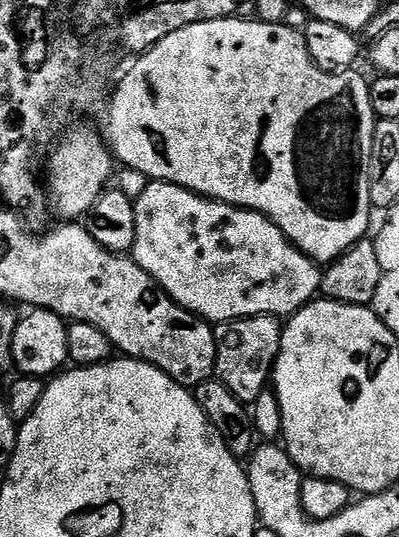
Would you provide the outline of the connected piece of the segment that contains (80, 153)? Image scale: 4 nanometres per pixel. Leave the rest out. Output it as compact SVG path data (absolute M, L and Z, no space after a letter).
M74 129L71 131L70 134L67 135L66 138L63 139L62 142L59 143L58 146L54 149L54 154L50 157L50 189L48 185L48 193L50 196L50 193L52 196L54 196L54 209L56 212L59 213L59 218L62 219L82 219L89 214L90 208L94 206L96 203L96 199L100 199L100 195L108 188L108 186L111 184L112 181L112 174L115 172L116 169L116 161L115 158L112 156L105 140L103 137L103 134L101 132L98 133L94 129Z

